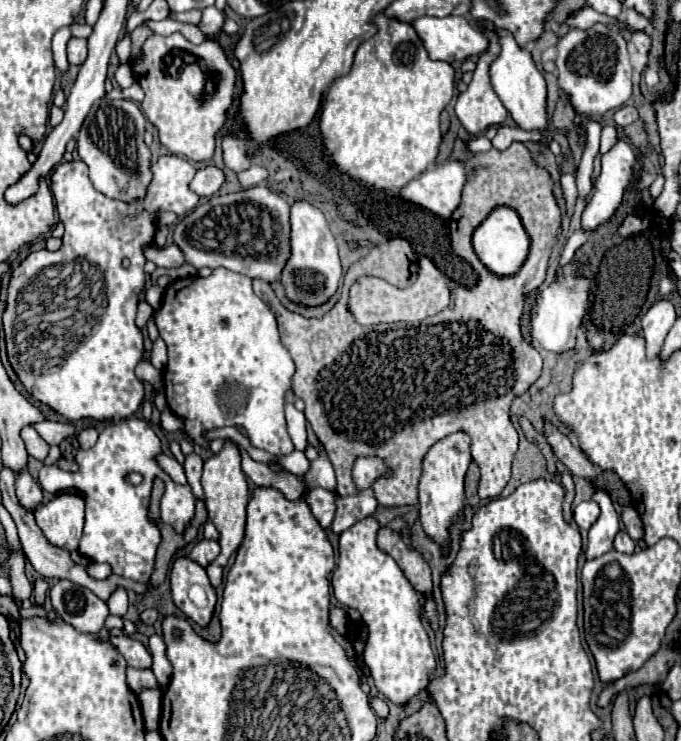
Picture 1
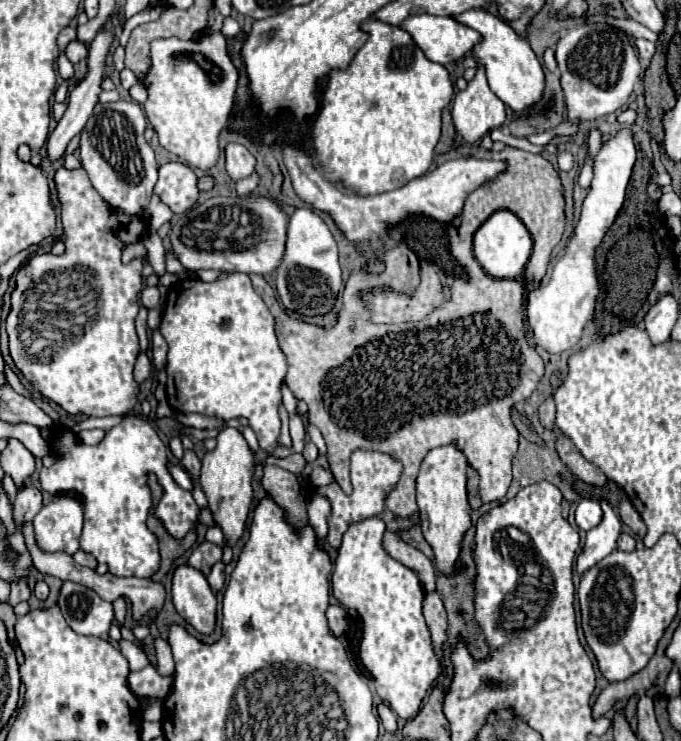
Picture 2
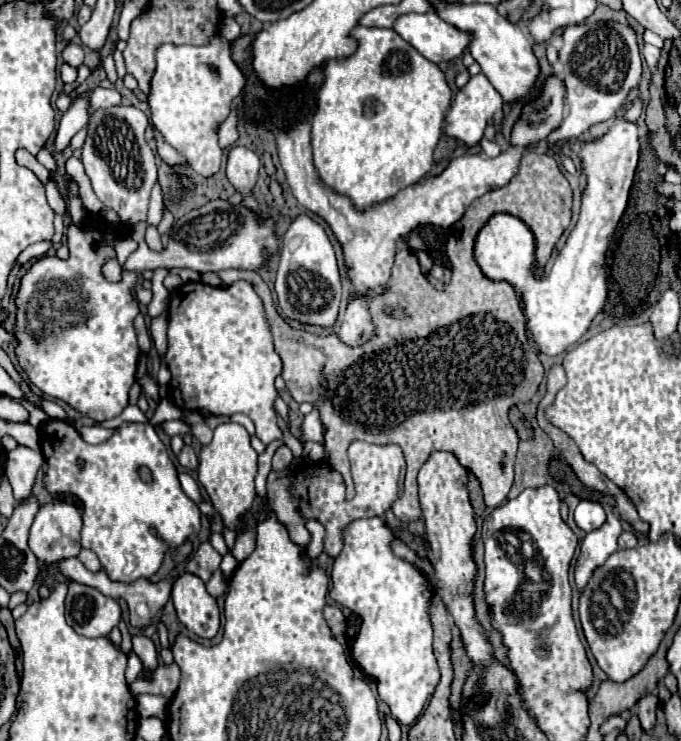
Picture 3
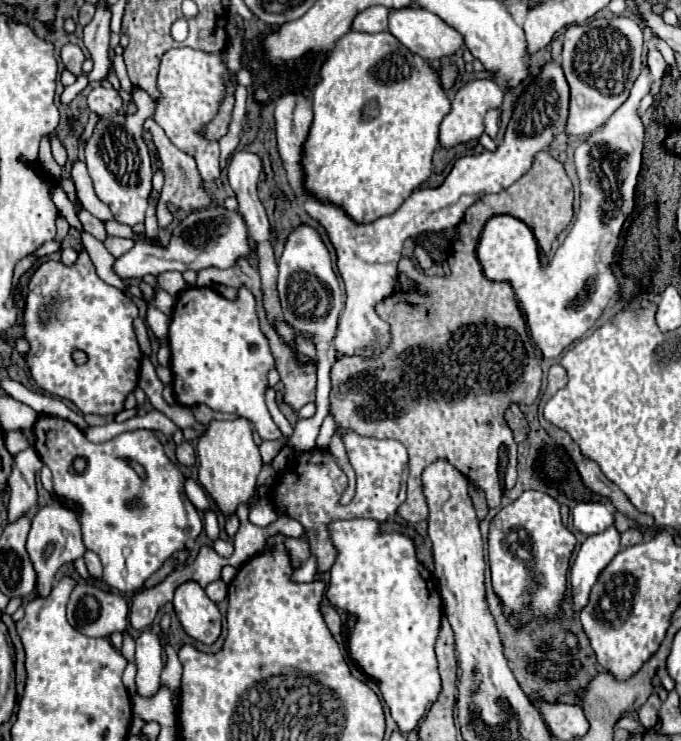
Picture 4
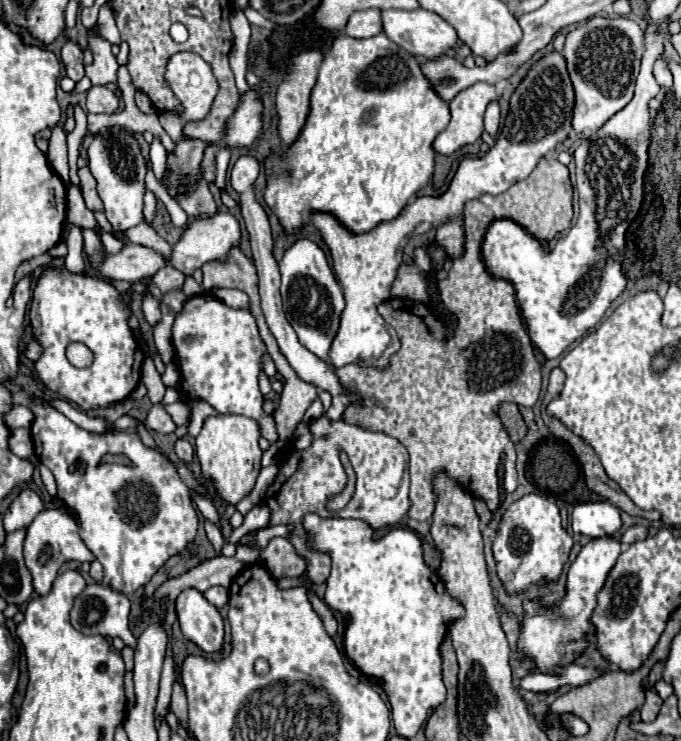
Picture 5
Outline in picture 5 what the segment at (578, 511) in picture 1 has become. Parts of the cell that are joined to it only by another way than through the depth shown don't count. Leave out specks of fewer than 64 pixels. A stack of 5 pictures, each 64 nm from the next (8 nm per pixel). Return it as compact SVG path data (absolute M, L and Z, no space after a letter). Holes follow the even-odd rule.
M608 500L578 504L572 512L572 530L590 538L614 534L620 524L620 510Z

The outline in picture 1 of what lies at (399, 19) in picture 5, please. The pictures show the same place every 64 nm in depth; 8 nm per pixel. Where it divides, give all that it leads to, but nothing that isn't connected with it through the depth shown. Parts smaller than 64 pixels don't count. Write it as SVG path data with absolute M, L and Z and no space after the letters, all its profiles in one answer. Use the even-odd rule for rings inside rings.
M422 16L412 24L432 60L462 62L488 50L486 36L464 16Z

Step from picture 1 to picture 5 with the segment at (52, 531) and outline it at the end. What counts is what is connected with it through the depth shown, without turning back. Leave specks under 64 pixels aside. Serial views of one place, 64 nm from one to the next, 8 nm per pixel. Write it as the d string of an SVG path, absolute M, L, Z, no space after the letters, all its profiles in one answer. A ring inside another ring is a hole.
M46 508L28 526L28 534L26 534L26 542L24 542L24 558L26 558L28 570L32 572L32 578L34 578L34 582L32 582L34 590L38 592L38 595L44 596L50 592L52 582L62 564L66 564L70 560L92 562L94 554L82 542L80 534L78 534L78 524L72 514L68 514L66 510L60 510L60 508Z

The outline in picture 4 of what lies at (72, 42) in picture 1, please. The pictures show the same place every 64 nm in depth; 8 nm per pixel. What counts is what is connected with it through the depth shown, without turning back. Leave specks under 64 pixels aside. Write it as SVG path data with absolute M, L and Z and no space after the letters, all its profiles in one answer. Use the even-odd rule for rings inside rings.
M66 44L66 46L62 48L62 62L64 62L64 66L66 66L70 72L74 72L76 76L80 76L80 74L82 74L82 62L84 62L84 54L82 54L80 46L76 46L76 44Z

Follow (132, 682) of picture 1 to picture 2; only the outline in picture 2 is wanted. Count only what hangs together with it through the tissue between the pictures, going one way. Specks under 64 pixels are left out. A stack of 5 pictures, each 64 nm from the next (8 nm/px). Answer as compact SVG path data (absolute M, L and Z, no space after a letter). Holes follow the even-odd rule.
M150 664L138 672L130 672L128 676L128 686L130 690L138 696L156 696L156 698L166 698L172 686L172 676L164 678L156 672L156 668Z

